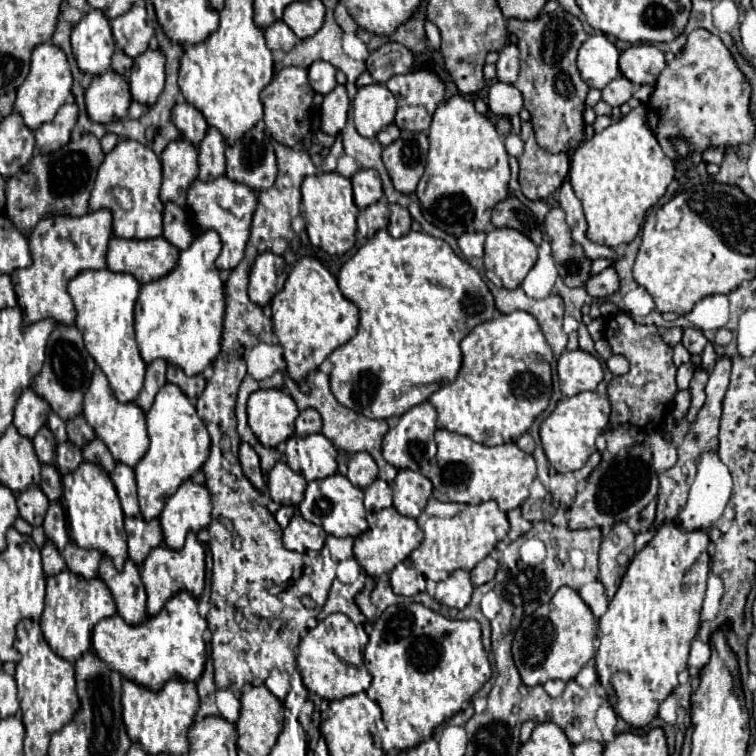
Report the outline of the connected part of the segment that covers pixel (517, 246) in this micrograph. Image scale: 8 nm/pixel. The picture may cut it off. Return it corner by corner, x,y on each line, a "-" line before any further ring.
494,227
486,233
484,265
494,271
506,289
516,289
534,267
538,247
516,229

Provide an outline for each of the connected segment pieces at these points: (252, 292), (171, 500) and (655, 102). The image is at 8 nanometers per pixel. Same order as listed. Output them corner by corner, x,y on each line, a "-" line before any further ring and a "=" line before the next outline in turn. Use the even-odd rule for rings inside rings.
264,251
256,257
248,283
248,297
252,299
252,303
264,307
272,301
272,297
282,289
288,277
284,265
284,259
270,251
=
186,479
178,491
168,497
160,513
164,543
170,549
180,549
188,531
196,533
200,527
208,527
210,513
212,497
208,495
208,487
194,479
=
696,29
690,33
688,43
680,55
672,63
666,65
666,69
660,73
654,93
650,101
646,103
648,109
648,125
658,137
664,153
672,159
678,159
678,153
672,145
672,137
682,137
690,143
690,149
704,151
706,147
730,147
740,143
750,143
754,137
754,123
748,113
748,99
750,99
750,87
740,69
736,67
732,55
724,47
724,43
712,35
706,29

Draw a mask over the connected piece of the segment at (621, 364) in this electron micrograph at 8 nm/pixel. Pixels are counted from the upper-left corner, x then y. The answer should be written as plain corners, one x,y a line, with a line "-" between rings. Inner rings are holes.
612,355
606,361
606,365
608,365
608,369
610,369
612,375
626,375
628,373
628,361
622,355

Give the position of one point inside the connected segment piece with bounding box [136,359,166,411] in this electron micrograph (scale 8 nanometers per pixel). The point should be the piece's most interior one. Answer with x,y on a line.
155,372

